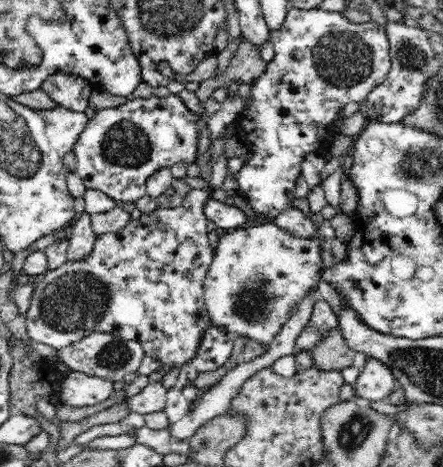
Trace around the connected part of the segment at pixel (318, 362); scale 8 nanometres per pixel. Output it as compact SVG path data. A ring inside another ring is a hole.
M339 327L331 328L320 343L309 348L313 366L320 370L339 371L352 367L355 352L349 348Z

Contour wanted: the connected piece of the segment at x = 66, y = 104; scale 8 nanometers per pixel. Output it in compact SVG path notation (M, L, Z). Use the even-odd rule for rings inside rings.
M65 72L48 76L40 88L57 106L73 112L85 112L95 90L88 79Z

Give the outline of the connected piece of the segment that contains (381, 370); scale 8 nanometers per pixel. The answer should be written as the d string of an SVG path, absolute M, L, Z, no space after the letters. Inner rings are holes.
M367 357L366 365L360 370L360 376L354 384L355 394L376 402L387 400L388 395L395 391L396 378L384 363Z

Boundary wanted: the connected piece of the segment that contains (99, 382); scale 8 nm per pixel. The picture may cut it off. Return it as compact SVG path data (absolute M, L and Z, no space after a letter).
M69 371L67 378L62 380L57 398L60 404L70 406L94 406L104 402L114 392L114 384L107 379L92 377L80 371Z

